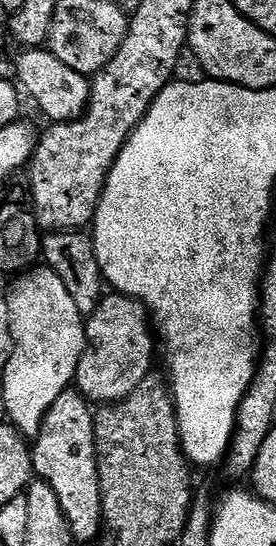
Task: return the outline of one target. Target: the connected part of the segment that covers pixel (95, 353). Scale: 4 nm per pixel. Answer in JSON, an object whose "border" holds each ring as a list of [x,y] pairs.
{"border":[[[116,291],[102,296],[100,303],[95,307],[95,311],[88,314],[85,331],[86,347],[77,367],[75,388],[77,392],[85,396],[86,401],[90,403],[112,403],[127,399],[127,395],[134,393],[154,372],[153,341],[155,345],[155,337],[151,332],[150,322],[147,320],[147,310],[137,298],[125,297]]]}

